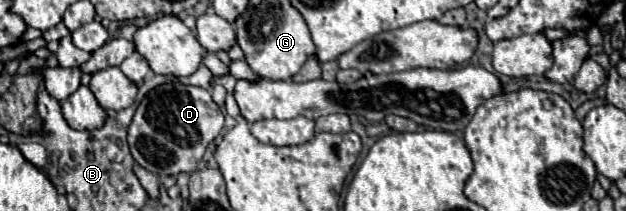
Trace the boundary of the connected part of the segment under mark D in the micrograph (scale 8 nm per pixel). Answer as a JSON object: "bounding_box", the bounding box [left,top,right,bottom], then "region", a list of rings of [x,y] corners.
{"bounding_box":[129,82,223,176],"region":[[[167,82],[151,90],[135,110],[129,126],[129,148],[137,164],[157,176],[177,176],[179,172],[195,172],[209,142],[223,128],[221,108],[211,100],[209,90]]]}

